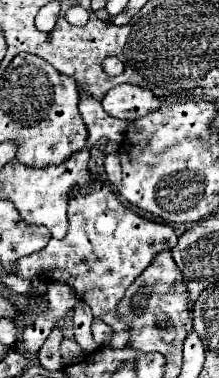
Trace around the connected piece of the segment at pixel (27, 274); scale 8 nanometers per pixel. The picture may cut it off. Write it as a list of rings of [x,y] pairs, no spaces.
[[[91,176],[89,190],[73,190],[69,194],[69,232],[63,240],[49,240],[47,248],[23,256],[17,260],[17,276],[31,280],[33,276],[45,276],[55,282],[69,284],[81,300],[85,300],[93,314],[109,324],[125,338],[113,338],[113,348],[123,348],[129,340],[129,326],[117,316],[117,304],[125,296],[125,290],[137,276],[151,264],[151,260],[177,244],[177,234],[169,224],[151,222],[135,214],[129,206],[121,204],[113,190],[97,176]]]

